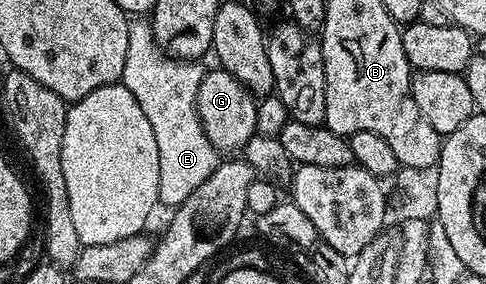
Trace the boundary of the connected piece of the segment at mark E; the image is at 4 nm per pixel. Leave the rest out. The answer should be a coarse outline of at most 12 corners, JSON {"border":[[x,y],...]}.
{"border":[[128,27],[122,84],[158,143],[159,205],[210,180],[218,152],[198,116],[205,67]]}

